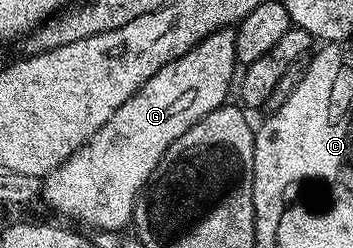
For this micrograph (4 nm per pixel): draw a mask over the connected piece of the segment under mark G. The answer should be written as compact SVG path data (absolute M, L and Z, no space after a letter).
M223 29L213 31L208 37L204 37L188 53L168 61L160 73L148 77L144 85L108 121L103 127L93 135L89 141L81 147L78 152L65 159L62 164L44 179L44 199L54 211L59 211L62 215L67 215L70 219L83 219L88 226L94 227L98 231L117 231L131 226L134 218L134 206L138 200L138 195L142 192L142 186L152 177L156 165L168 153L168 149L196 121L203 119L212 109L223 106L227 102L226 94L230 91L230 82L235 82L236 71L234 67L238 63L236 57L236 37L234 31Z

